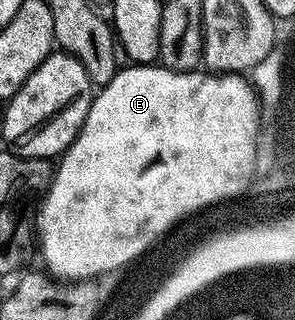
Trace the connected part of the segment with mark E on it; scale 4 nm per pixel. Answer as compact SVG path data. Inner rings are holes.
M123 66L120 67L119 71L115 73L113 79L105 85L102 85L94 93L91 109L89 114L85 118L85 122L81 126L81 130L77 134L77 138L73 143L67 147L67 151L63 153L62 156L58 157L57 167L54 169L51 178L51 187L47 189L41 203L37 208L37 244L38 247L43 247L43 260L47 263L46 269L53 274L71 279L84 281L89 280L93 276L97 276L105 271L111 271L114 268L122 269L131 260L137 259L143 255L149 248L152 247L160 238L166 237L168 233L172 230L171 224L175 224L178 220L183 220L186 218L190 212L199 212L202 208L207 208L210 204L219 204L223 202L231 202L235 200L235 197L231 195L232 190L235 190L238 194L244 191L241 186L241 181L247 180L247 173L249 171L249 154L251 149L256 146L256 140L259 137L259 127L260 127L260 99L250 83L242 75L239 74L216 74L210 70L196 70L193 72L174 72L168 68L162 66Z

